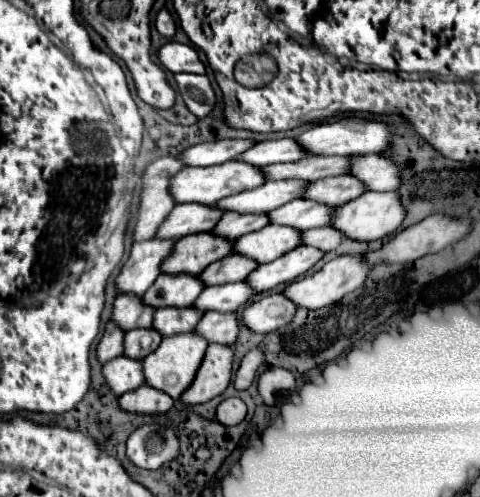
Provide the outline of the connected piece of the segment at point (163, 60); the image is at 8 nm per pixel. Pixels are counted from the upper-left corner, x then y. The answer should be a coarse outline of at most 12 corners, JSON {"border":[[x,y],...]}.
{"border":[[170,41],[160,65],[172,73],[206,75],[192,45]]}

